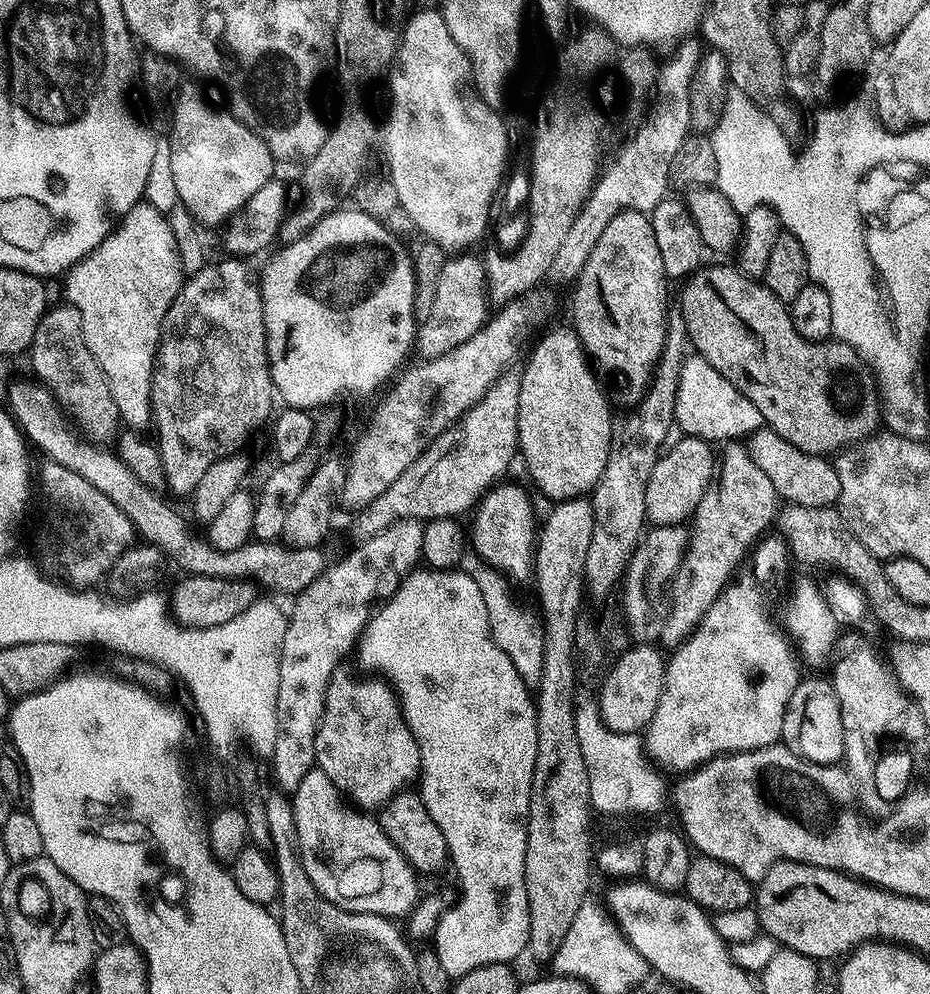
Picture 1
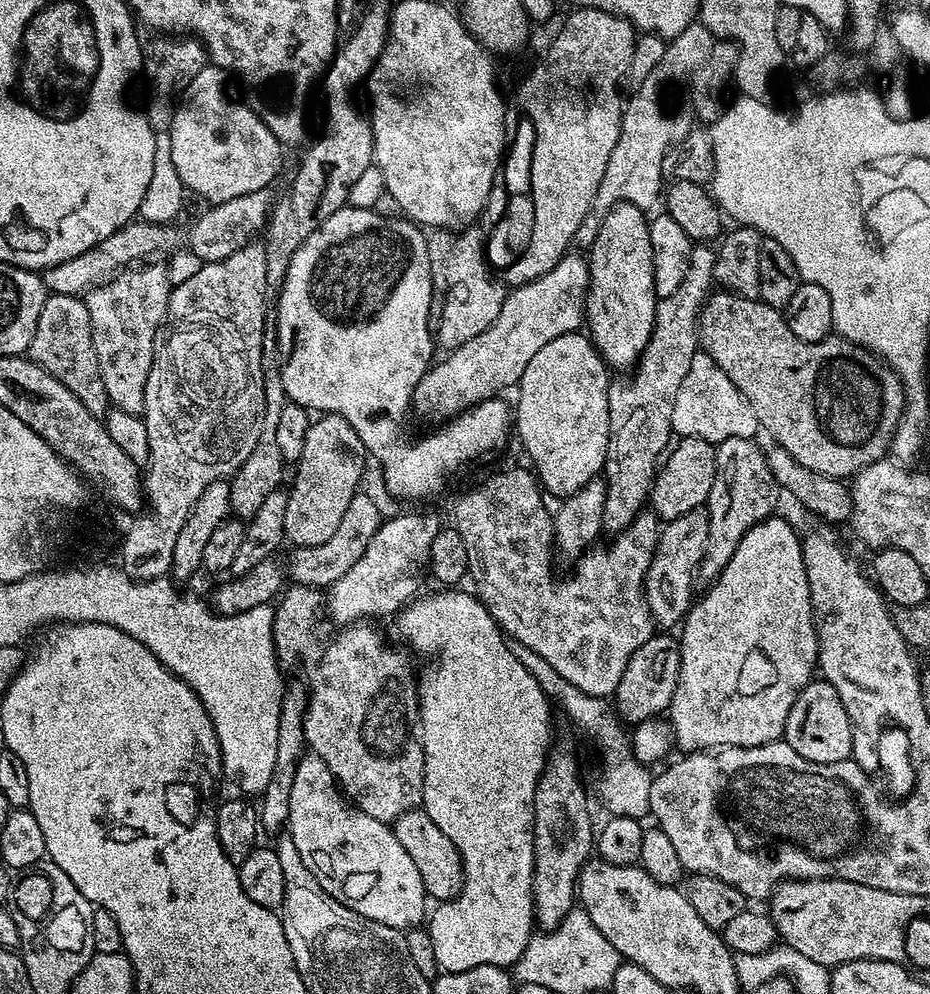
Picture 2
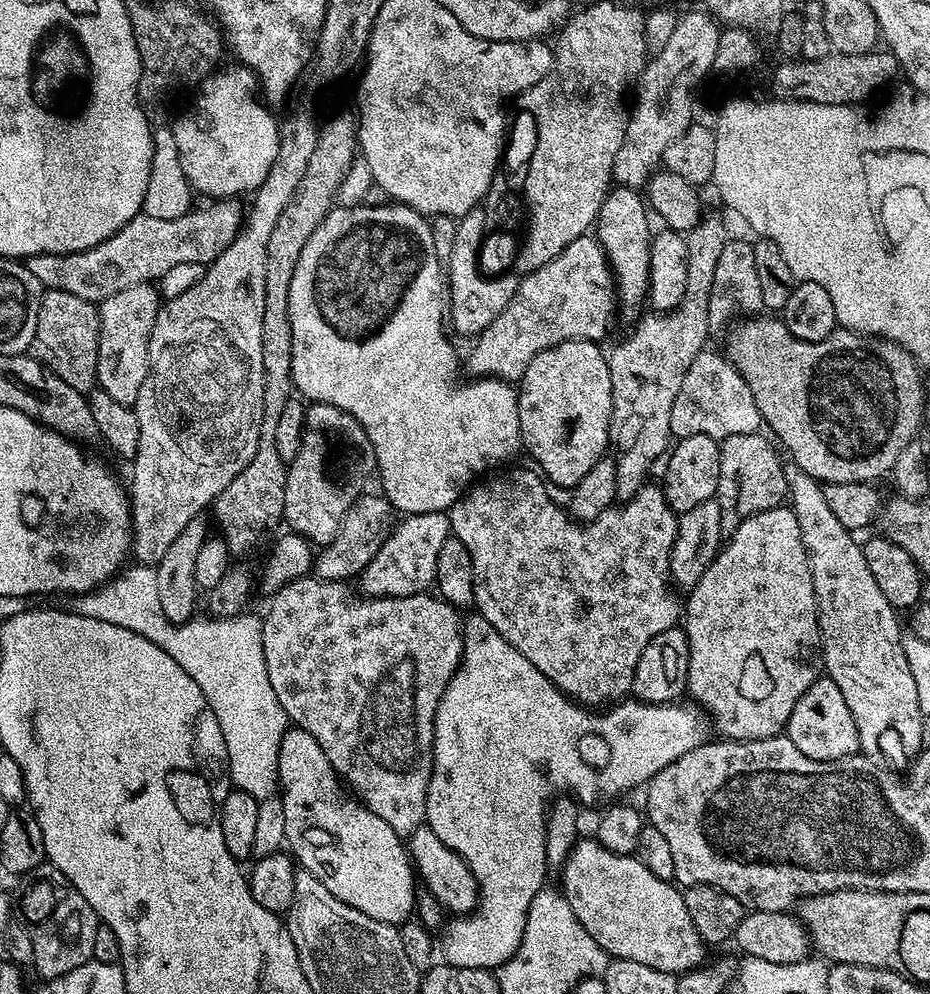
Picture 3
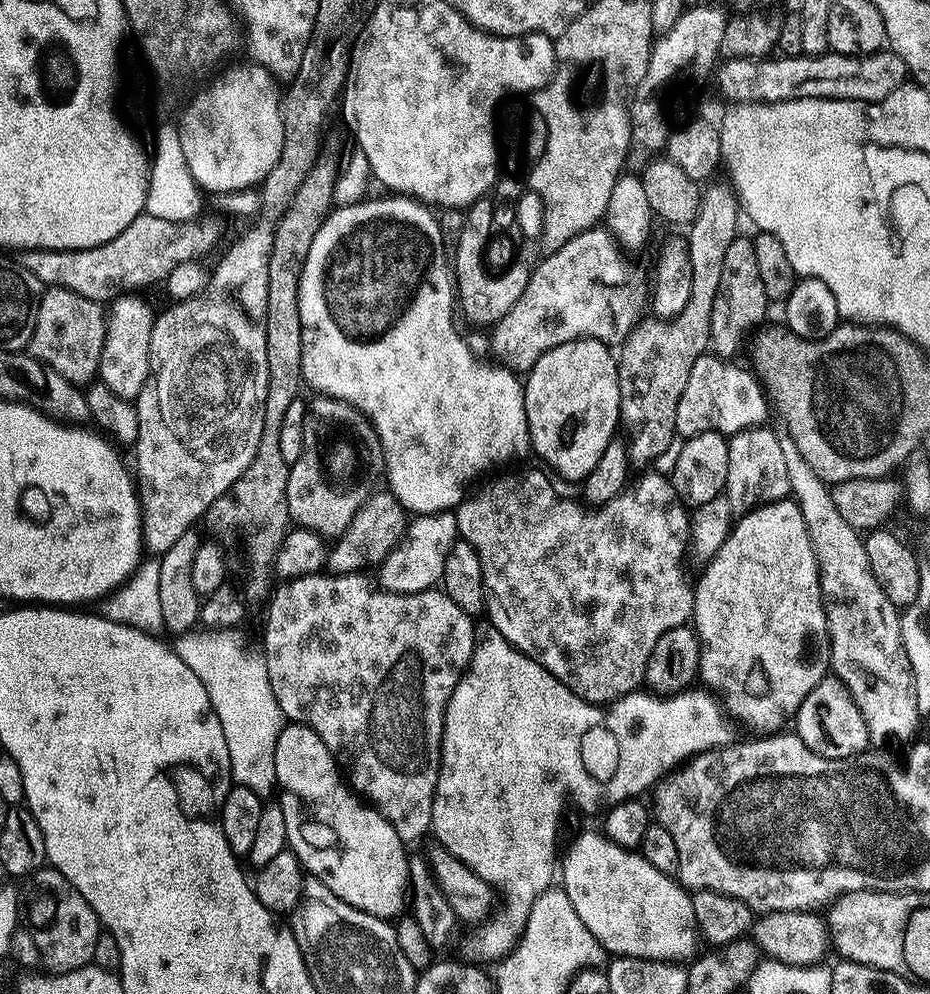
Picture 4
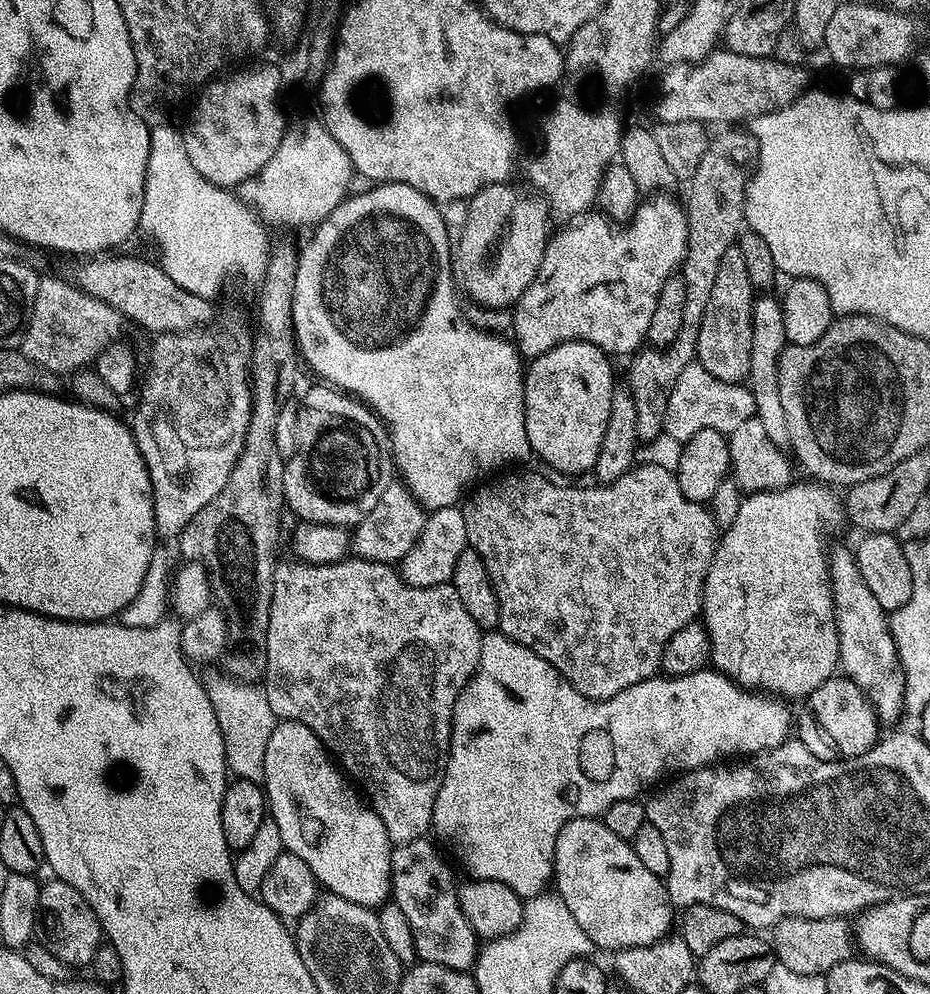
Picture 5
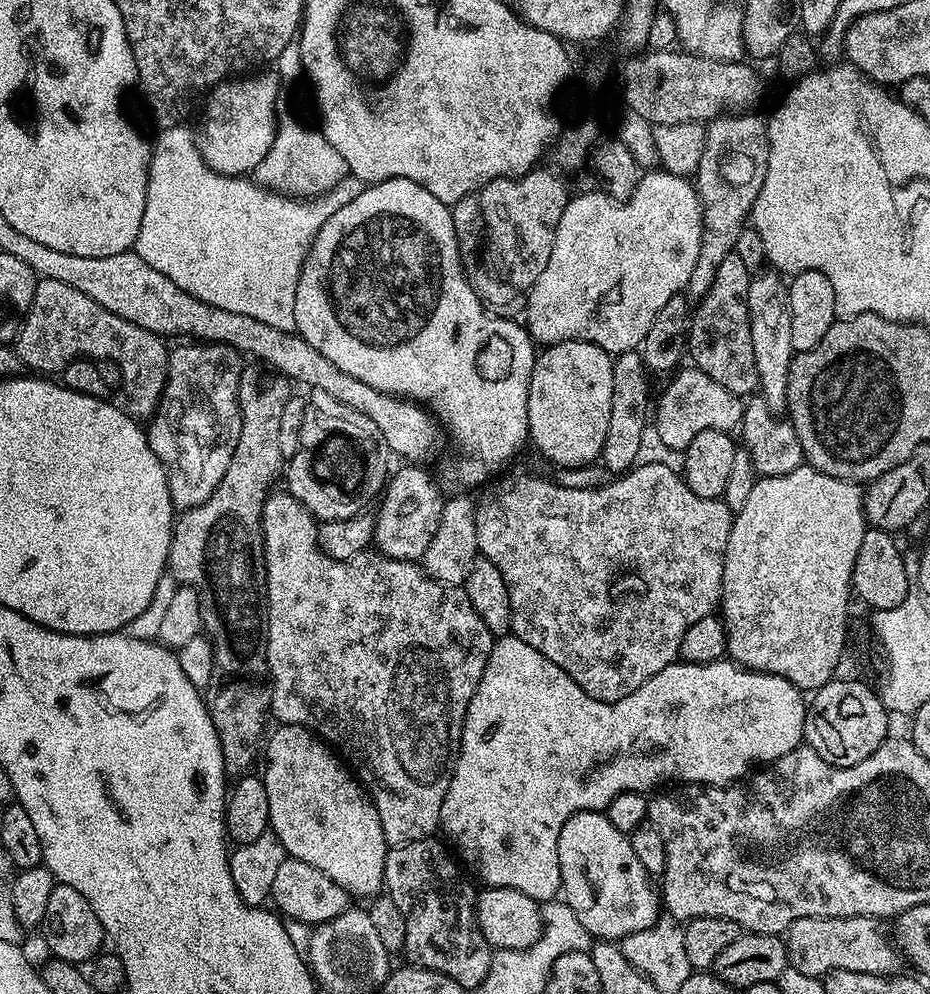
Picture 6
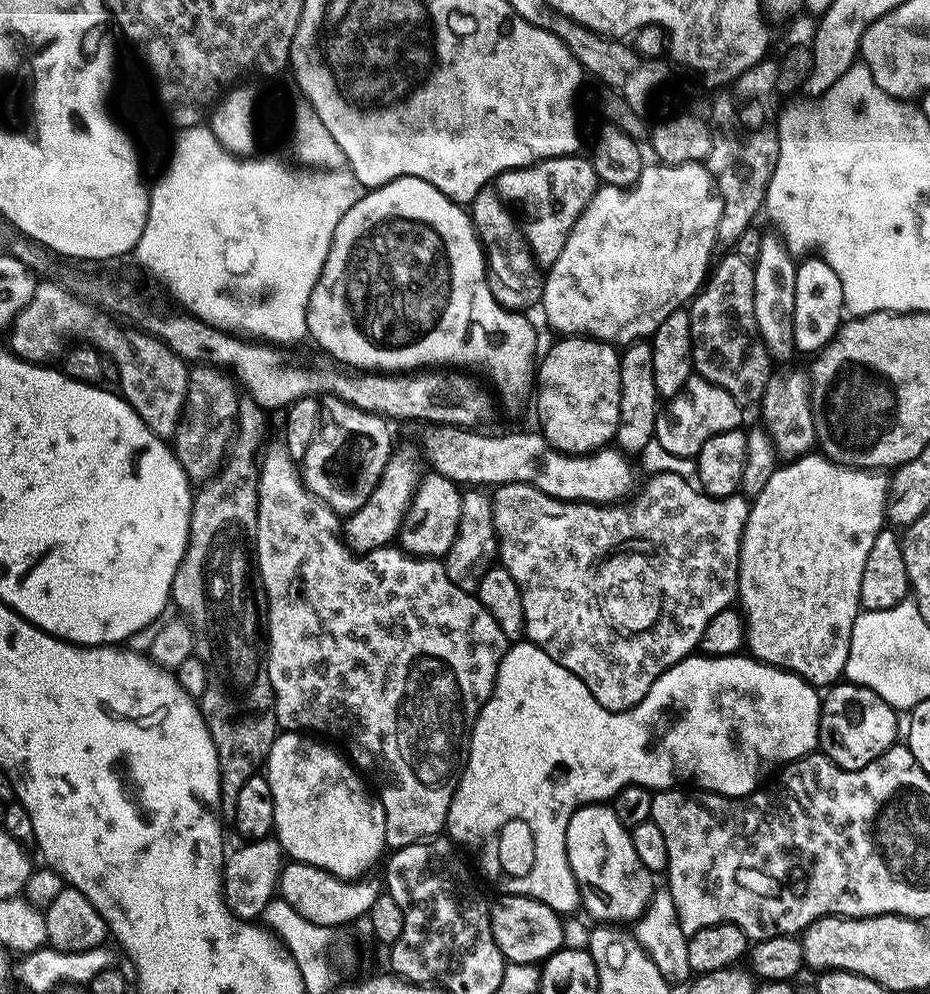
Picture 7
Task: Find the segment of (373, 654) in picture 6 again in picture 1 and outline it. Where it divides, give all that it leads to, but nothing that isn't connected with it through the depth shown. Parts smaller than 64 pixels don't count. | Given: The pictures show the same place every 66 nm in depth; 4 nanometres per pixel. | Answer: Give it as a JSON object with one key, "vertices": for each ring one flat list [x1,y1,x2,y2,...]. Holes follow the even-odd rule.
{"vertices":[[337,670,330,678,326,698,324,699,324,712,321,714,320,724,316,730,316,767,322,769,326,778,334,782,334,786,340,791,357,809,372,810,368,808,383,809,384,805,391,803,396,796,399,796,405,790,411,789,417,783,420,775,420,747,410,730,410,726,404,717,404,710,400,706,400,698,396,688,393,687,387,679,379,680,376,676,355,676,352,672]]}

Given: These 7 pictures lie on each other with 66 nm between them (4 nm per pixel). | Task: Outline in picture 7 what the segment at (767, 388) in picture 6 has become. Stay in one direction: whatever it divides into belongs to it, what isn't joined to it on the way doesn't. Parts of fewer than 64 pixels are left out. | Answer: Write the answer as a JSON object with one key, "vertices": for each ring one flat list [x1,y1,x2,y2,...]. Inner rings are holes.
{"vertices":[[761,239,758,258,752,264,754,270,754,322,756,323,756,335,763,351,776,362,788,360,796,352,794,342,796,265,797,261,788,255,779,239]]}

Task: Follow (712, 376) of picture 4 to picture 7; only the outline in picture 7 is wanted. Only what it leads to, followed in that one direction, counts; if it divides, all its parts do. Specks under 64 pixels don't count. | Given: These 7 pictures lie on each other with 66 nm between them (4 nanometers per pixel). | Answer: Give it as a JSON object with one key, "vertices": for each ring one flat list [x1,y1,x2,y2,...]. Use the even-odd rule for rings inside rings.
{"vertices":[[691,375,684,388,676,396,667,401,668,404,656,413,655,443,660,443,664,452,672,456,688,456,695,458,702,450,702,446,714,434,729,432,740,428,740,412,742,406,726,390,714,386,710,381,703,380,701,376]]}

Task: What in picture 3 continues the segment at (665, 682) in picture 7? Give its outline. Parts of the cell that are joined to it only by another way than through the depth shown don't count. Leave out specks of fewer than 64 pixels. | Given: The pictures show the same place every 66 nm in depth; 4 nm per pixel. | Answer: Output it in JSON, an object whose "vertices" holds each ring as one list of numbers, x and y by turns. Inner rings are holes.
{"vertices":[[479,614,465,619,462,624,464,630,464,657,460,660,460,668,454,674,452,681,446,686,442,698,436,701,436,725,434,726,434,742,432,743,432,777,428,787,428,797,426,798,426,826,450,846,463,858,470,866,474,878,480,887,480,902,475,912,457,915,447,921,443,929,444,935,444,956,443,963,451,964,454,968,486,968,495,970,504,964,516,953,518,946,522,942,522,934,526,930,527,912,534,896,545,887,544,875,550,871,550,865,546,858,546,826,548,825,548,810,553,800,557,796,568,793,571,794,581,805,596,804,599,800,612,802,617,799,619,792,624,792,627,788,636,788,647,785,649,780,658,774,670,762,682,758,690,750,705,743,704,731,710,728,709,721,705,713,699,707,683,708,683,703,673,702,671,704,646,704,643,702,620,702,609,707,604,717,600,717,596,710,589,710,581,706,577,701,567,697,557,688,530,658,526,658,486,618]]}

